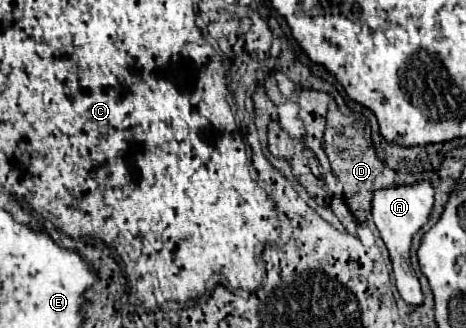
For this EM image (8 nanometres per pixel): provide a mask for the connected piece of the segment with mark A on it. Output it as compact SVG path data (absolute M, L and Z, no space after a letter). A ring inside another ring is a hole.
M423 179L423 181L415 181L411 185L395 185L395 187L377 189L377 193L373 193L371 205L373 205L373 209L371 209L373 221L381 233L381 239L385 241L385 247L387 247L391 263L393 263L393 275L395 275L397 291L405 303L421 305L423 293L419 287L419 279L417 279L417 275L409 263L409 249L411 249L413 235L421 229L421 225L425 225L425 221L431 213L433 185L431 185L431 181Z

